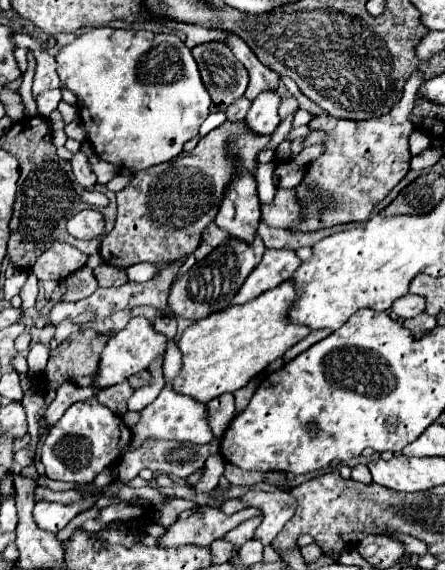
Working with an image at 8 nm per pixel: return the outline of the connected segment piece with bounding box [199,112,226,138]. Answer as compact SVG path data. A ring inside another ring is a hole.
M216 112L216 113L209 114L206 120L202 123L199 129L200 138L203 138L211 130L213 130L214 128L220 126L221 124L225 122L226 115L224 114L224 112Z

